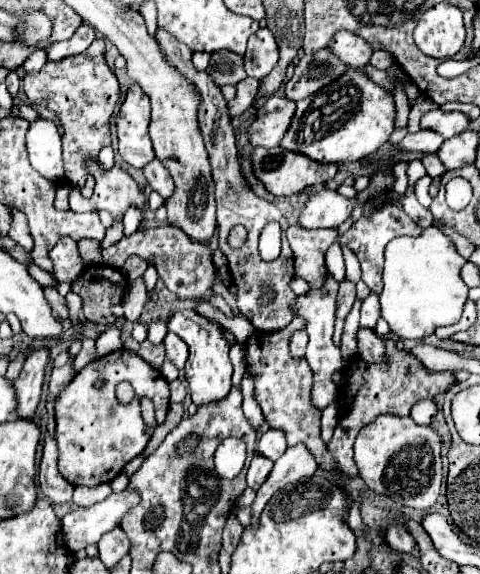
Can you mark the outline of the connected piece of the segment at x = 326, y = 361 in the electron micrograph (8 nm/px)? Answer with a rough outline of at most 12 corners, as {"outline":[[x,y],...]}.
{"outline":[[327,272],[321,288],[295,296],[291,312],[309,334],[315,374],[313,404],[337,398],[331,376],[343,368],[333,344],[339,282]]}

